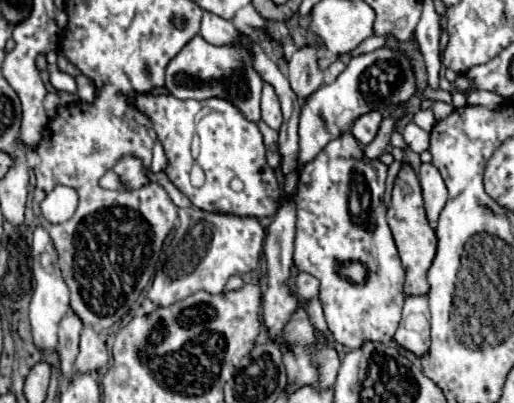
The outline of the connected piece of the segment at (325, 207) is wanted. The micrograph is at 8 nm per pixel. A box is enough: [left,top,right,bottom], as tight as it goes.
[293,133,405,349]

